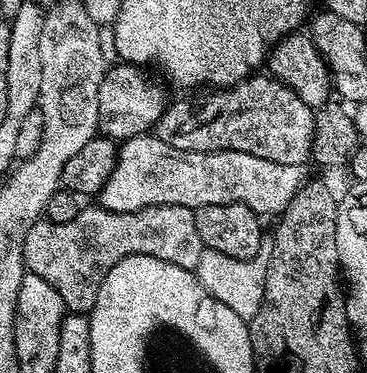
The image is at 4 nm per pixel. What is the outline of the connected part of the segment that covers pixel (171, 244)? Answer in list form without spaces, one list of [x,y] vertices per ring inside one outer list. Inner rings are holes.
[[[161,204],[155,208],[141,208],[135,212],[113,212],[101,206],[94,208],[83,207],[79,211],[78,219],[73,224],[52,224],[42,218],[37,223],[31,224],[24,238],[24,252],[22,261],[26,263],[26,272],[36,274],[60,294],[70,312],[89,313],[96,302],[96,294],[100,290],[100,282],[120,262],[129,256],[144,254],[152,258],[160,258],[164,262],[172,262],[172,266],[197,269],[203,254],[202,239],[196,230],[194,209],[188,206],[175,204]]]

